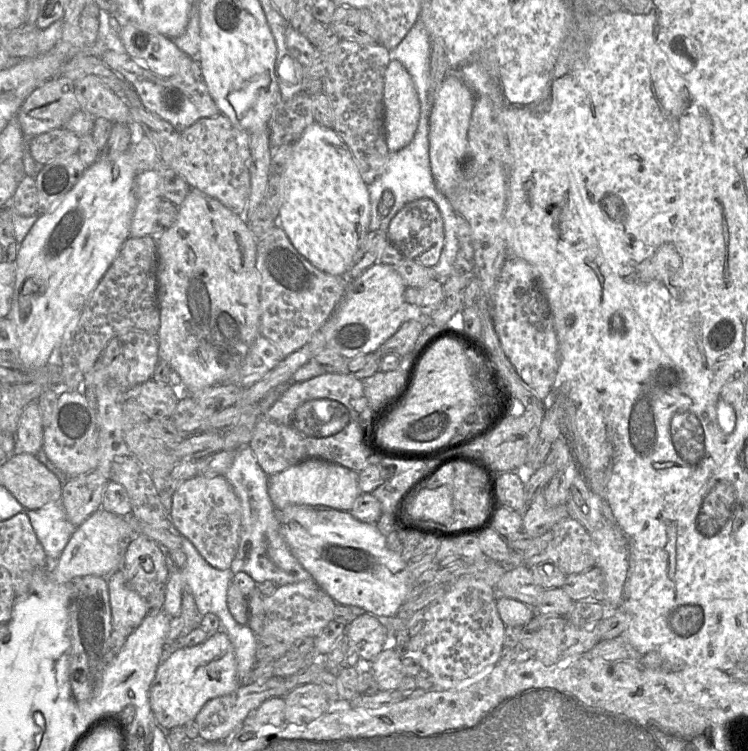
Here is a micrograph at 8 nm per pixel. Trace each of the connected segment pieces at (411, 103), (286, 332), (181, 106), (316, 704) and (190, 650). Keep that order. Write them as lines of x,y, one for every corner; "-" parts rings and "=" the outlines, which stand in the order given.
395,59
389,62
384,75
383,121
387,147
390,153
407,146
414,137
420,118
420,103
413,80
403,66
=
278,224
257,239
256,268
260,276
260,334
274,343
285,357
307,343
333,314
344,295
347,278
325,273
313,266
294,248
=
106,50
101,58
135,88
146,110
169,122
178,132
184,131
201,118
220,114
204,82
197,57
183,55
178,72
171,77
159,77
146,64
126,52
=
306,683
289,691
284,697
286,723
306,724
325,714
329,700
317,684
=
223,630
209,634
205,641
192,647
181,647
159,664
149,690
150,707
158,724
165,730
184,726
211,699
233,693
241,686
234,648

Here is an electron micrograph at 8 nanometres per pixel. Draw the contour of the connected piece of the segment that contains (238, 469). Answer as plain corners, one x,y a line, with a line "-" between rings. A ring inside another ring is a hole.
245,445
235,452
231,467
224,474
241,506
241,530
231,572
245,572
256,584
273,581
278,586
313,580
292,554
280,532
280,520
268,494
268,475
257,462
253,450

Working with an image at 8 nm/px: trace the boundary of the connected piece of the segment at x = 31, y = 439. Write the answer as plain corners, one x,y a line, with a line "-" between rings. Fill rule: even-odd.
37,402
28,404
18,422
15,432
15,455
36,455
43,446
44,426

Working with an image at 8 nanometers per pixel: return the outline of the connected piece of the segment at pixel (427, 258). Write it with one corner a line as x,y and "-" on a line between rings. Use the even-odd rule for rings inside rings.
419,198
407,203
390,221
387,237
404,258
412,259
424,266
435,266
444,245
443,219
435,202
429,198

